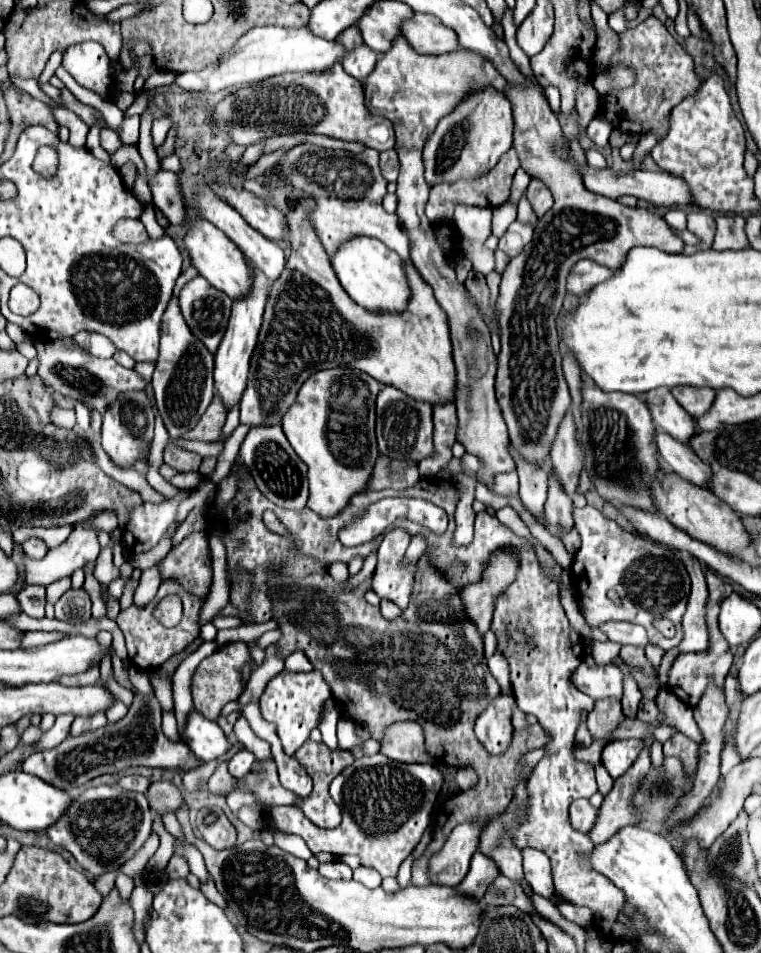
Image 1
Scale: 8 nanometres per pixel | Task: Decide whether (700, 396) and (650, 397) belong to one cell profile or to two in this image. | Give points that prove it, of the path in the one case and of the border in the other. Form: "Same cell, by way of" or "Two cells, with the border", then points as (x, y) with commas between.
Two cells, with the border (671, 390), (672, 395), (674, 395), (675, 397), (675, 400), (678, 403), (680, 403), (680, 405), (684, 407), (684, 409), (693, 418), (695, 418)

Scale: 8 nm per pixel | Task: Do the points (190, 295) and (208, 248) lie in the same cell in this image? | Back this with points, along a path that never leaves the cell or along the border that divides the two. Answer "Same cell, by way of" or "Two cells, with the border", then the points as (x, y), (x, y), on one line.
Two cells, with the border (199, 274), (205, 277), (212, 287), (223, 291), (233, 300)

